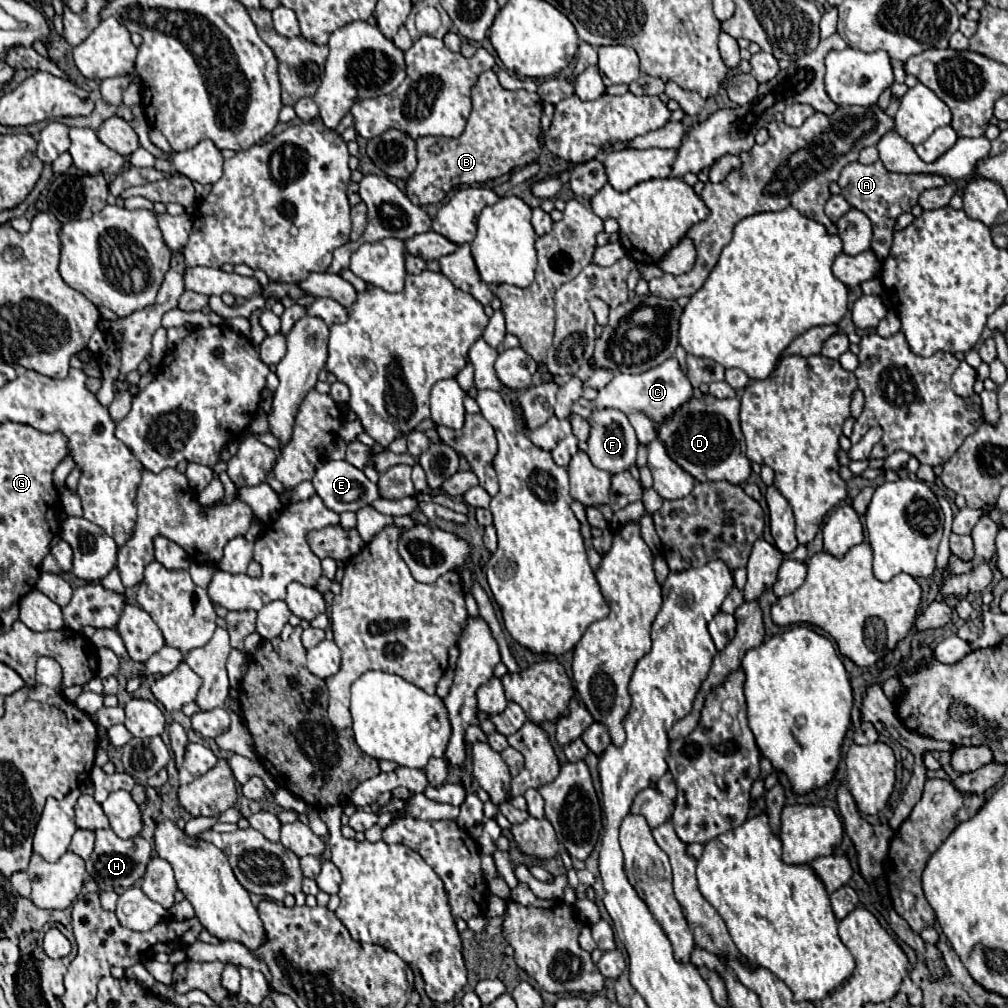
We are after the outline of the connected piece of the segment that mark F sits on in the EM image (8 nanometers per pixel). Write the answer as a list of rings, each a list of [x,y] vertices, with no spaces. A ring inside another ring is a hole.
[[[601,409],[601,411],[593,411],[593,415],[589,417],[591,423],[591,435],[589,435],[589,449],[587,455],[591,459],[591,463],[597,469],[607,471],[609,475],[621,473],[621,471],[629,471],[635,465],[635,457],[637,457],[637,435],[635,429],[631,427],[627,415],[623,415],[617,409]]]

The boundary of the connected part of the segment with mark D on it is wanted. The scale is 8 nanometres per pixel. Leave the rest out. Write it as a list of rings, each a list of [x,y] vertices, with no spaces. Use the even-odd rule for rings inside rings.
[[[705,395],[703,399],[691,399],[683,405],[671,419],[659,425],[659,439],[665,443],[673,461],[677,461],[687,473],[691,473],[697,481],[729,481],[733,485],[741,485],[751,475],[751,461],[745,457],[745,437],[739,427],[739,399],[717,399]]]

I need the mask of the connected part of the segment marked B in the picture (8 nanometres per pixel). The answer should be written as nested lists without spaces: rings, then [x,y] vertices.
[[[485,71],[479,75],[479,81],[473,87],[471,93],[473,99],[473,111],[467,121],[465,131],[455,139],[435,139],[435,137],[419,137],[417,139],[417,167],[411,173],[411,177],[405,181],[405,193],[415,205],[429,205],[439,203],[449,193],[449,189],[457,185],[473,185],[473,183],[485,183],[491,179],[497,179],[501,175],[507,175],[513,167],[525,167],[539,159],[541,155],[541,99],[537,93],[529,93],[525,89],[507,91],[499,85],[499,79],[493,71]]]

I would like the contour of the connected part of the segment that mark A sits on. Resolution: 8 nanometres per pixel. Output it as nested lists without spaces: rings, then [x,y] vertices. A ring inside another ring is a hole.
[[[853,161],[853,163],[843,167],[837,183],[841,187],[841,195],[845,197],[845,201],[851,207],[863,211],[871,219],[871,223],[873,223],[873,245],[871,245],[871,249],[879,257],[879,261],[883,261],[889,255],[889,249],[891,249],[893,227],[897,223],[897,217],[901,213],[909,213],[917,205],[917,199],[919,199],[921,191],[941,187],[945,183],[945,179],[939,177],[939,175],[889,173],[883,167],[881,161],[871,163],[871,165],[861,165],[859,161]]]

